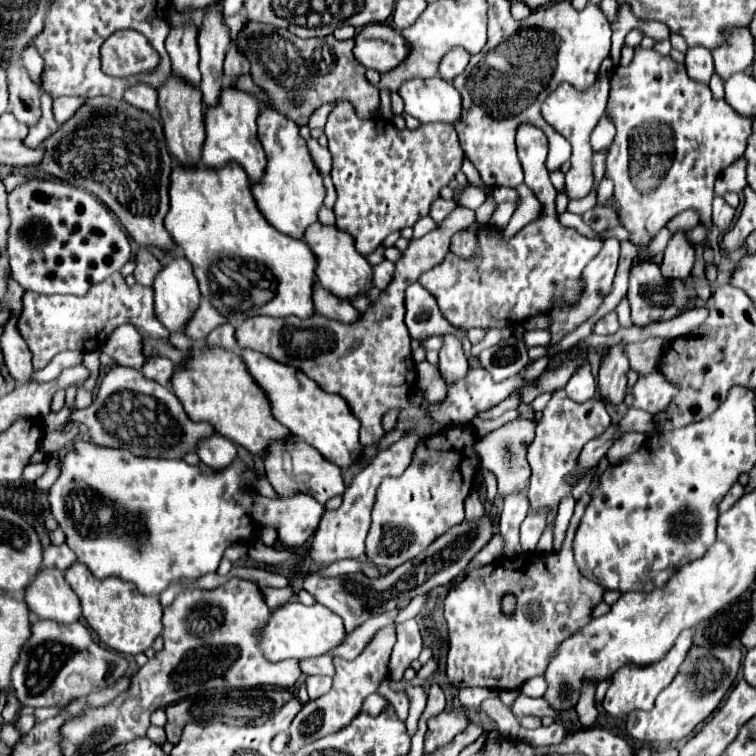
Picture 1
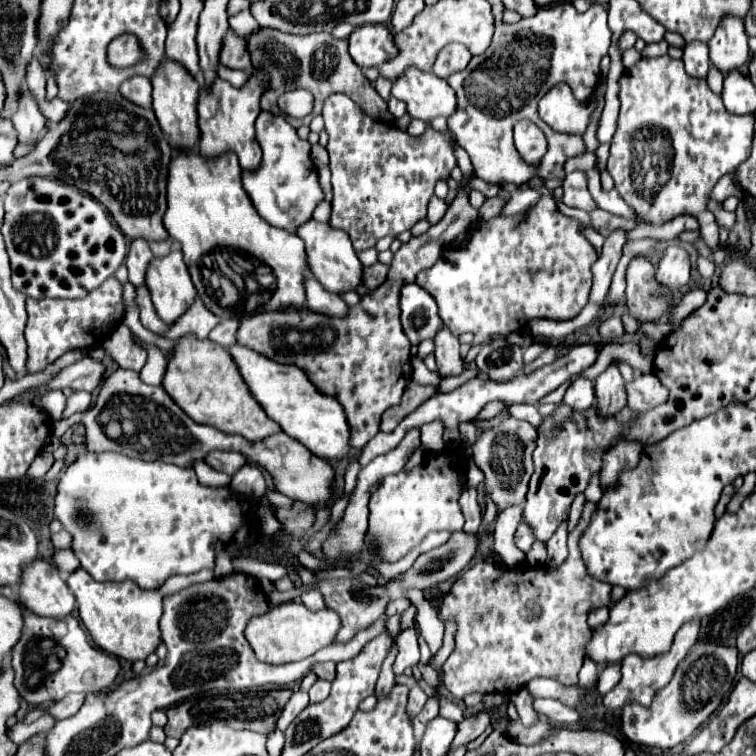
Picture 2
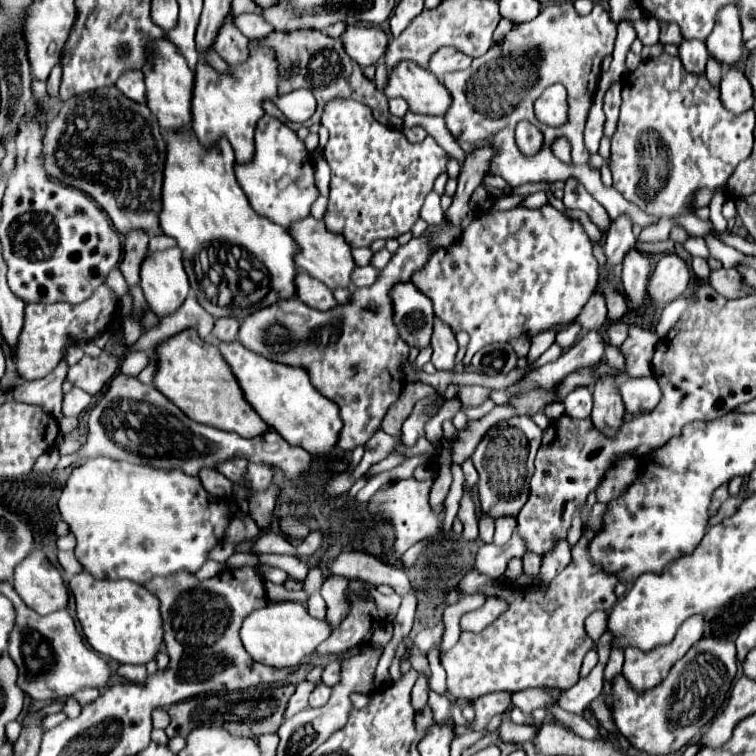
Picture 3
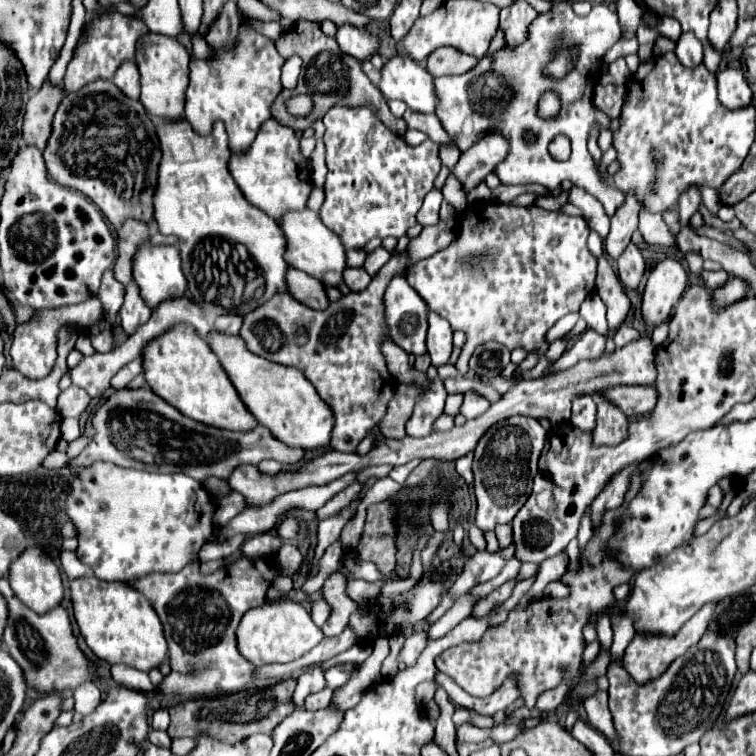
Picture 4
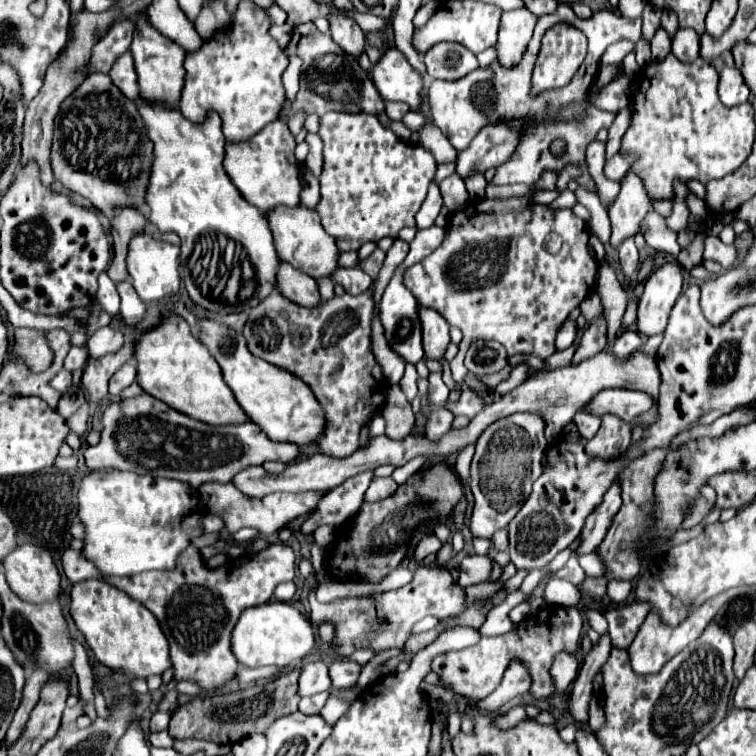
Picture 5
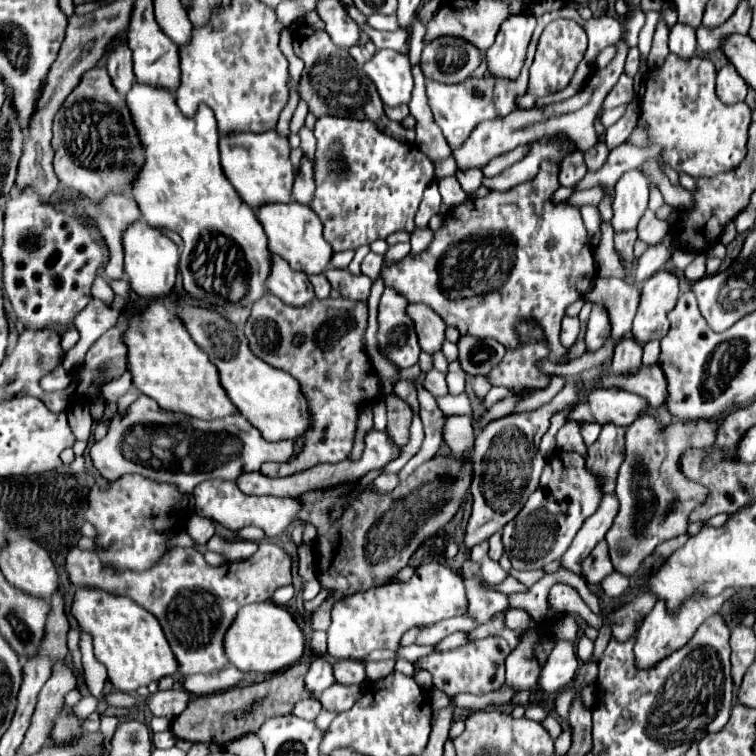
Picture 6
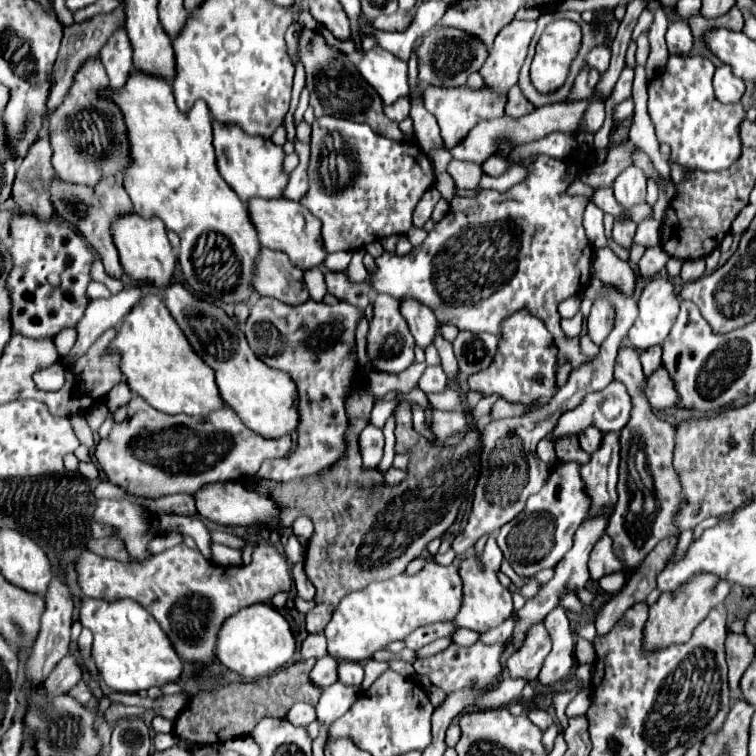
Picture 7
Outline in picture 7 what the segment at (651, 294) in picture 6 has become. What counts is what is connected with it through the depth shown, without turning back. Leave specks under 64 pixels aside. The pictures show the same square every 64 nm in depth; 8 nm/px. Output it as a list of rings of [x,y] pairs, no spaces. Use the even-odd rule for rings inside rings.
[[[656,278],[646,284],[638,298],[638,318],[628,332],[628,340],[636,350],[648,350],[662,344],[672,322],[676,320],[676,310],[680,302],[674,294],[674,286],[666,278]]]

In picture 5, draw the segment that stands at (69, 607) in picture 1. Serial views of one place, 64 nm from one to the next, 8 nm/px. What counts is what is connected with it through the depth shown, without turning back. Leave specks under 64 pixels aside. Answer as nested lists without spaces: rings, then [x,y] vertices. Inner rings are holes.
[[[18,544],[2,568],[10,588],[26,602],[52,602],[60,594],[58,568],[42,546]]]

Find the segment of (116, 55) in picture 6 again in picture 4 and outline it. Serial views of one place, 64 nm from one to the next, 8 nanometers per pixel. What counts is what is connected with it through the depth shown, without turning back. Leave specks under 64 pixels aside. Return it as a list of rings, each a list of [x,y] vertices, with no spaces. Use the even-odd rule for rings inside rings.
[[[124,62],[124,66],[120,66],[120,70],[116,70],[114,74],[114,84],[132,100],[138,100],[140,96],[140,74],[134,62]]]

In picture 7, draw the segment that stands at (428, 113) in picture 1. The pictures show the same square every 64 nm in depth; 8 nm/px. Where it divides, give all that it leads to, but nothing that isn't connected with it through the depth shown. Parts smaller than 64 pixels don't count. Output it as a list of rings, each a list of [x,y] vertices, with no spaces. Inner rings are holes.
[[[380,46],[368,50],[360,64],[356,66],[362,78],[380,94],[384,104],[396,102],[400,96],[408,94],[408,66]]]

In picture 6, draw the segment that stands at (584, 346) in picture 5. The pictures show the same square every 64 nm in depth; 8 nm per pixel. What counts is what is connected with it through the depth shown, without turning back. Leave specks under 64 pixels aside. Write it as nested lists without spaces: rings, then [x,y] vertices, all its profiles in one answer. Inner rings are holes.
[[[592,306],[588,328],[586,328],[586,346],[590,352],[604,346],[606,338],[610,336],[610,318],[604,306]]]

